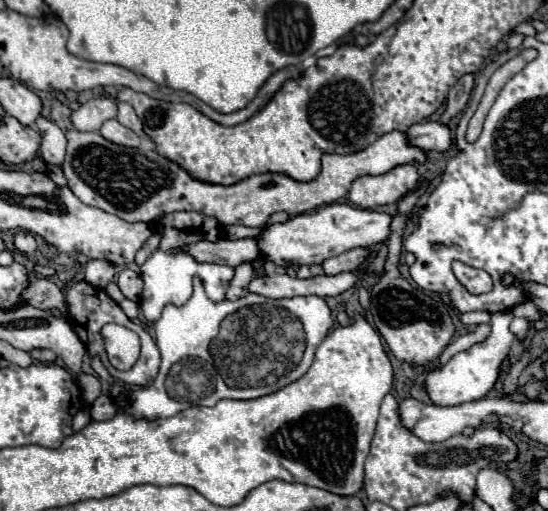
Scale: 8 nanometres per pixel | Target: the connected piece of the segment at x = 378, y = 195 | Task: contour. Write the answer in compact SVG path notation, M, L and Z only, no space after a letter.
M401 164L379 176L361 176L351 184L349 200L361 208L393 204L419 182L415 164Z

